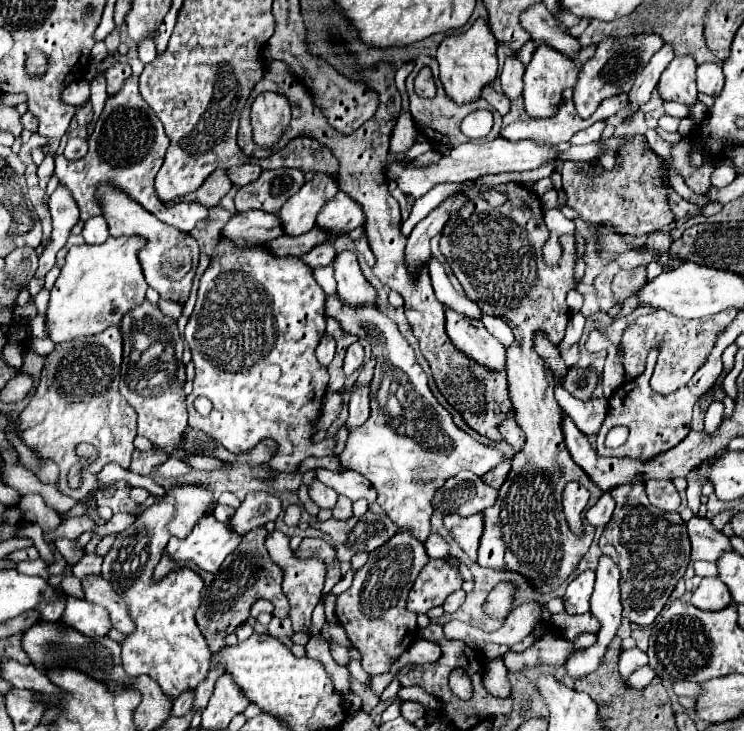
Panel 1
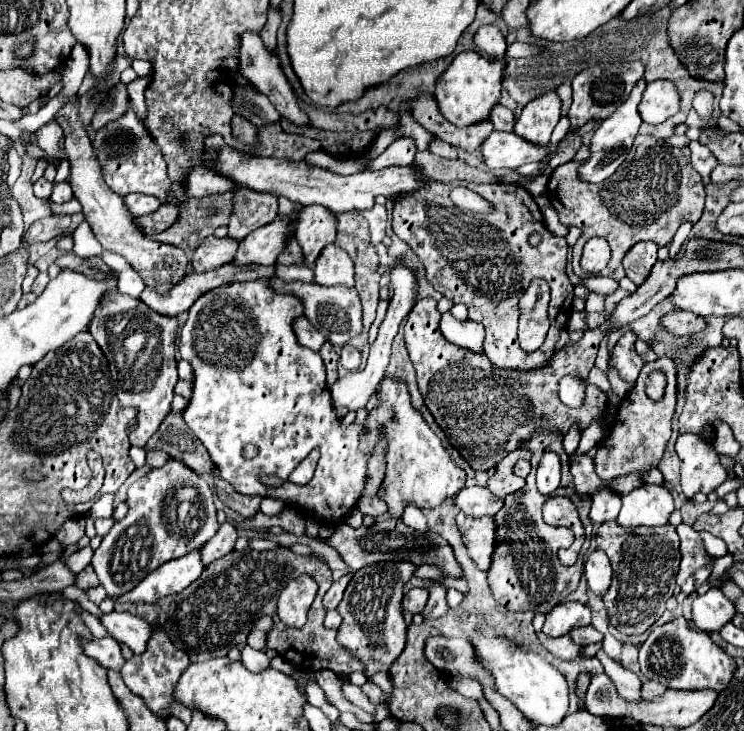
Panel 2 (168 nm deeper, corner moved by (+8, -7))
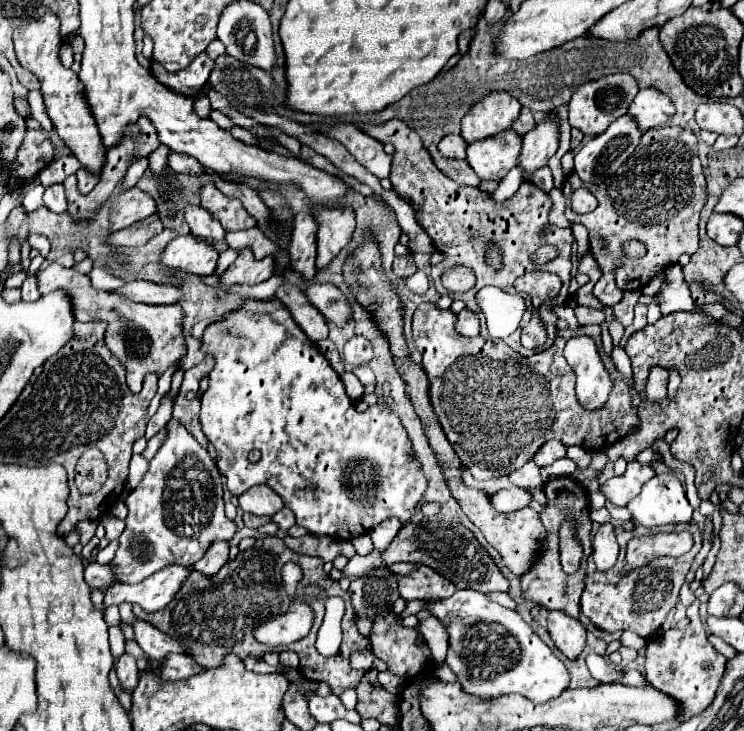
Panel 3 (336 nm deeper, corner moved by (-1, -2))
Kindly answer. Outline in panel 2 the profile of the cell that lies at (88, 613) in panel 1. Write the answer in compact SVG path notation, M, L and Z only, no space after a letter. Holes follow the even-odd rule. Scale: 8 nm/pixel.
M81 637L81 645L85 655L93 657L97 663L101 663L105 669L121 669L121 663L125 663L119 643L113 637L93 637L93 639L83 639Z

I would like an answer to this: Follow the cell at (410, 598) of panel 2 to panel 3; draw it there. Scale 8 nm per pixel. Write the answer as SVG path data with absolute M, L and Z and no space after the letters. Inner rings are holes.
M420 564L414 572L398 578L398 592L404 600L430 600L448 598L456 592L456 588L436 570Z

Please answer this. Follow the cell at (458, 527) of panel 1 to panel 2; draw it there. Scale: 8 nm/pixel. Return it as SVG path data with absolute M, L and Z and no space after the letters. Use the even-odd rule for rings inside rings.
M459 513L457 527L463 535L463 543L467 547L469 557L481 571L487 571L489 555L493 553L493 517L469 519Z

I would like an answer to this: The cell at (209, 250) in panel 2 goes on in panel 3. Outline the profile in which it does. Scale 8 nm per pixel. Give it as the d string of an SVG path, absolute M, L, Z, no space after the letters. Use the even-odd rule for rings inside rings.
M190 234L174 238L160 256L160 264L164 268L196 274L196 276L214 274L216 260L218 260L218 254L214 254L210 246L202 246L198 238L190 238Z

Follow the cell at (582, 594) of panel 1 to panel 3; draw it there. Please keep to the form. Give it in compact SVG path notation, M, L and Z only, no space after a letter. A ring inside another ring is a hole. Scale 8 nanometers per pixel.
M558 610L548 614L548 634L568 660L576 660L586 646L586 626Z

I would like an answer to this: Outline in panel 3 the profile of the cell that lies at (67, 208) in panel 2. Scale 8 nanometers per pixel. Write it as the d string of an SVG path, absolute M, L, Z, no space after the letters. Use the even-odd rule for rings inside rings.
M93 268L89 273L89 277L92 286L99 290L113 290L126 284L125 281L111 276L101 268Z

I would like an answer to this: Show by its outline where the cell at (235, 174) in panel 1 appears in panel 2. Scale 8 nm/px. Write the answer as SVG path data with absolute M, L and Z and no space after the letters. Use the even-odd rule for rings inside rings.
M195 167L187 179L187 195L189 197L209 197L231 191L235 183L215 171L205 171L205 167Z

